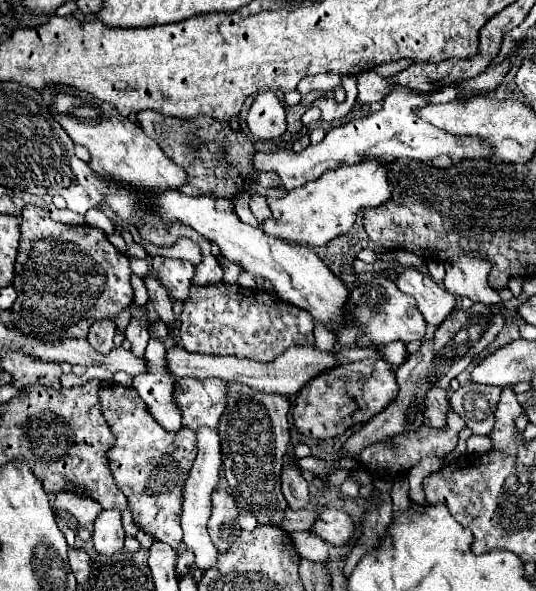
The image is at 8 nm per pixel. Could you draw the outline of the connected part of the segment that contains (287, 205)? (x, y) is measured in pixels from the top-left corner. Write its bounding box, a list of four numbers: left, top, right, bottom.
[261,158,391,246]

